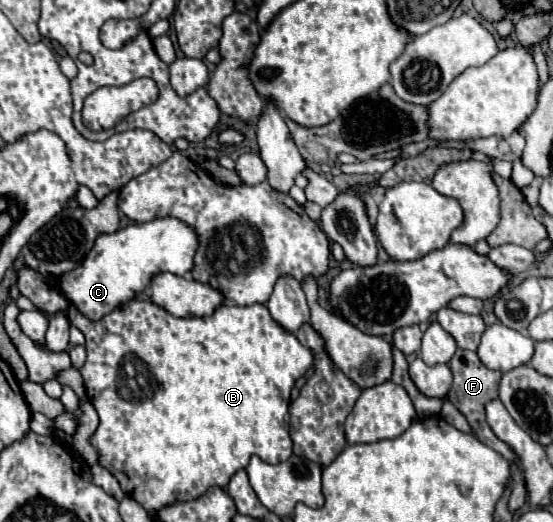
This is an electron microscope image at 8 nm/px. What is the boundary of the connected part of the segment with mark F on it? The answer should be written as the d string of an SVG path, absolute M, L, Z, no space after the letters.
M457 349L457 353L453 355L453 359L449 361L449 369L453 371L453 387L451 391L447 393L447 399L467 417L471 429L473 429L473 435L475 439L479 439L481 443L489 445L491 449L499 451L499 455L503 459L507 459L509 463L517 463L517 455L515 451L503 443L501 439L495 437L495 433L489 429L487 421L485 421L485 405L493 399L497 399L497 385L501 381L501 371L493 371L493 369L487 369L485 365L481 365L481 359L477 357L475 351L465 351L465 349Z

